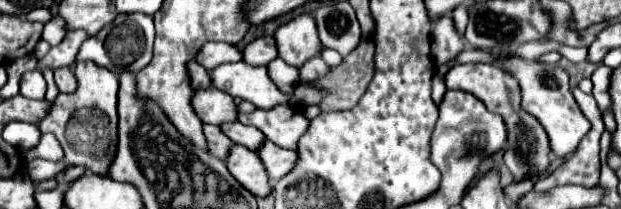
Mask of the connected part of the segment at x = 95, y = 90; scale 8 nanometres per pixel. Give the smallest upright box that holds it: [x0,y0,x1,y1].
[27,62,119,182]

